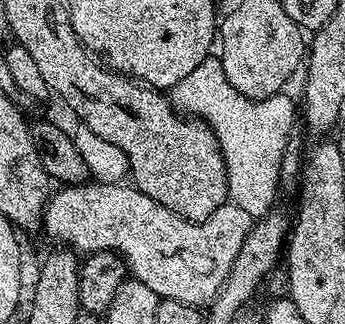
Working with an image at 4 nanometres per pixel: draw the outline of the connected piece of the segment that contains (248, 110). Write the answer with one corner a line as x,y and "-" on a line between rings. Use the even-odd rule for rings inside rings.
209,55
189,78
181,78
175,88
170,89
169,99
180,113
188,117
203,120
215,132
219,143
219,149
225,162
227,171
227,195
230,203
241,206
245,214
258,218
272,211
275,195
279,192
279,171
283,168
283,155
287,152
287,135
297,120
297,104
287,97
287,94
270,96
264,100
251,100
245,94
241,94
225,78
222,59

